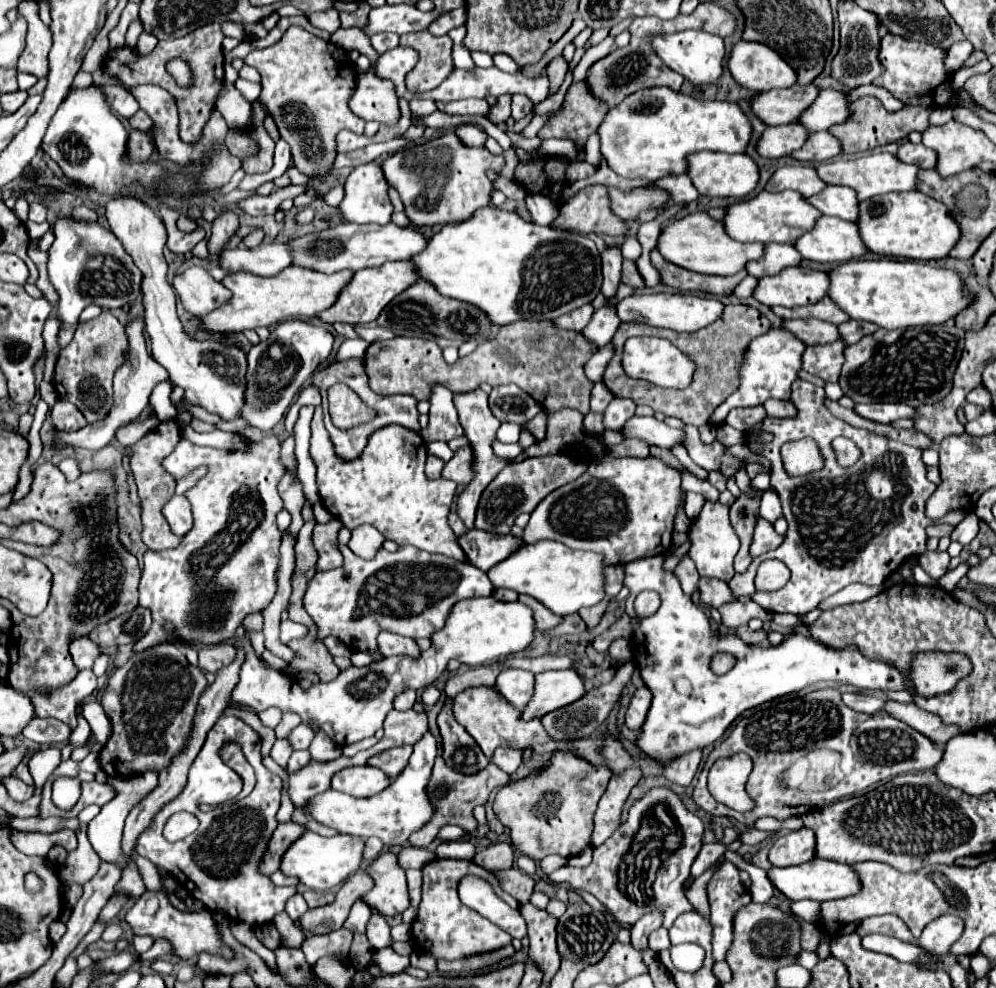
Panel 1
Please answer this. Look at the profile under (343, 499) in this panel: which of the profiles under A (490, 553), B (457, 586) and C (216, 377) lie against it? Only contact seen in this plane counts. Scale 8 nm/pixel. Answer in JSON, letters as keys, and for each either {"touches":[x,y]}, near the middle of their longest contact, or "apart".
{"A":{"touches":[461,548]},"B":{"touches":[432,552]},"C":"apart"}

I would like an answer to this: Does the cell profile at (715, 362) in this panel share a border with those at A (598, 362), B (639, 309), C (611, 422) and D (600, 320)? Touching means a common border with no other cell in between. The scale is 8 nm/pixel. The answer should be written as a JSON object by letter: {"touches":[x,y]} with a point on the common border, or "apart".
{"A":{"touches":[608,361]},"B":{"touches":[672,329]},"C":{"touches":[628,398]},"D":{"touches":[615,332]}}

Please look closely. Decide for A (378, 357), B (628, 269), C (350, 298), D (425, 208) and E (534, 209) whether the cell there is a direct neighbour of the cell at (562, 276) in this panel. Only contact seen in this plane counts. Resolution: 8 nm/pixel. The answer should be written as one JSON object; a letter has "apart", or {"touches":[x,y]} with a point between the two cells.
{"A":{"touches":[526,320]},"B":"apart","C":{"touches":[414,268]},"D":{"touches":[468,217]},"E":{"touches":[540,225]}}

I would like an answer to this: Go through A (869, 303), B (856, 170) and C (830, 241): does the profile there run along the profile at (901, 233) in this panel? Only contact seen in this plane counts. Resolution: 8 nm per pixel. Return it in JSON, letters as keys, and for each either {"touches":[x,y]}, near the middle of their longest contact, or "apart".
{"A":{"touches":[902,258]},"B":{"touches":[887,193]},"C":{"touches":[860,236]}}

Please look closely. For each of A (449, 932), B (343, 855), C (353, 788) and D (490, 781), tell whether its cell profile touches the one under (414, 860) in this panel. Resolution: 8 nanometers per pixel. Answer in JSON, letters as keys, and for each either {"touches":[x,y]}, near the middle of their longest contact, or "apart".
{"A":{"touches":[428,861]},"B":"apart","C":"apart","D":{"touches":[418,847]}}

